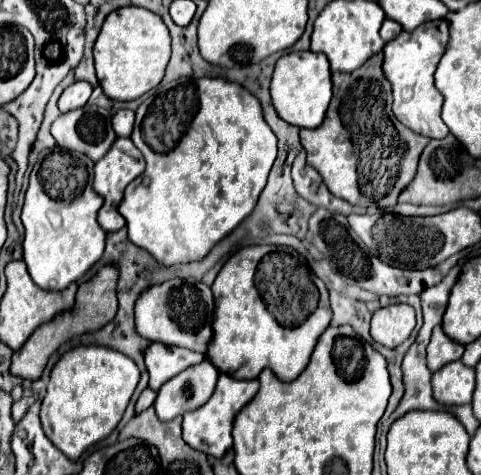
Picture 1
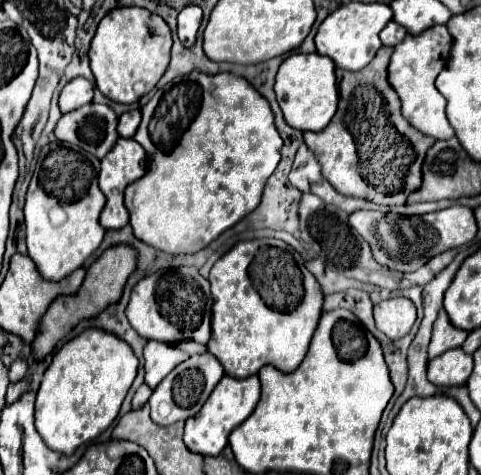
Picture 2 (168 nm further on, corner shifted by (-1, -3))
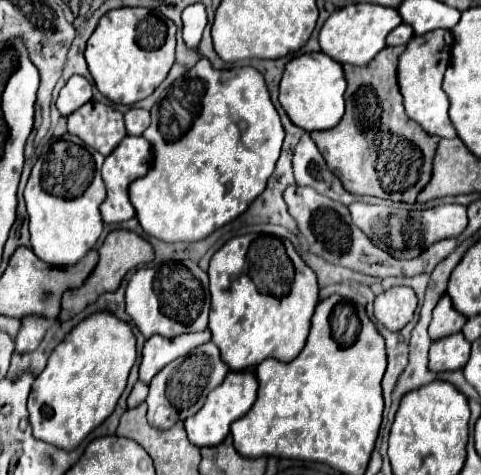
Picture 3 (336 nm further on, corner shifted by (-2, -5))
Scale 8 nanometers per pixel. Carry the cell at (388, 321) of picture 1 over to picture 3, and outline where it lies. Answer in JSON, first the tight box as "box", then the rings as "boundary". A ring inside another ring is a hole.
{"box":[375,287,417,331],"boundary":[[[391,287],[375,297],[375,317],[391,331],[401,331],[417,309],[417,297],[411,287]]]}

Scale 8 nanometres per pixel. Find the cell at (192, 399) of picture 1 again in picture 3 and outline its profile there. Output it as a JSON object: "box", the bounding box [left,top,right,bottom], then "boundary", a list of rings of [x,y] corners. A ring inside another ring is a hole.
{"box":[147,341,229,429],"boundary":[[[207,341],[195,349],[191,349],[189,355],[179,357],[165,365],[149,383],[149,395],[147,395],[147,421],[155,429],[171,429],[177,421],[183,421],[191,415],[195,415],[203,403],[209,391],[213,391],[229,373],[229,367],[221,361],[219,349],[213,341]]]}

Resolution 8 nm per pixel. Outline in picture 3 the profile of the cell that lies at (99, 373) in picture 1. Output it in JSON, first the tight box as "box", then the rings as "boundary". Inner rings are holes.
{"box":[27,311,135,451],"boundary":[[[97,311],[85,317],[53,349],[45,369],[31,385],[27,409],[33,435],[65,451],[75,449],[113,413],[135,361],[135,335],[129,323],[117,319],[111,311]]]}

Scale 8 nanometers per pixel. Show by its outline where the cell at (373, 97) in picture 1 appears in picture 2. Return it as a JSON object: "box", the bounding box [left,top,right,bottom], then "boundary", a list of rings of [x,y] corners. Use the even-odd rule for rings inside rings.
{"box":[304,47,434,205],"boundary":[[[382,47],[376,57],[356,73],[336,69],[340,103],[334,119],[320,133],[304,133],[304,141],[314,151],[318,163],[322,165],[324,179],[342,195],[372,201],[376,205],[404,205],[406,197],[416,191],[422,183],[422,161],[428,147],[434,143],[432,137],[418,133],[400,113],[400,99],[386,79],[386,67],[392,55],[392,47]]]}

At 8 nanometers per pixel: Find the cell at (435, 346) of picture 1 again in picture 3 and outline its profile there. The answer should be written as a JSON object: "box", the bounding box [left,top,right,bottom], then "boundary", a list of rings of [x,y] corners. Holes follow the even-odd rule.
{"box":[429,295,465,339],"boundary":[[[443,295],[437,303],[437,307],[433,309],[433,319],[431,319],[431,325],[429,325],[429,335],[431,339],[441,339],[441,337],[447,337],[447,335],[453,335],[453,333],[459,333],[465,325],[465,317],[455,311],[449,295]]]}

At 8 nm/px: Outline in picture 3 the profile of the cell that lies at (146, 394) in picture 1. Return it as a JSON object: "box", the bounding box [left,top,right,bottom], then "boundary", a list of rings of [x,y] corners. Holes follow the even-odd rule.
{"box":[127,381,149,407],"boundary":[[[137,381],[137,383],[135,383],[135,387],[133,387],[133,389],[131,389],[131,393],[129,393],[127,405],[129,405],[129,407],[137,407],[139,403],[143,403],[143,401],[145,401],[145,397],[147,397],[147,391],[149,391],[149,387],[147,387],[143,381]]]}

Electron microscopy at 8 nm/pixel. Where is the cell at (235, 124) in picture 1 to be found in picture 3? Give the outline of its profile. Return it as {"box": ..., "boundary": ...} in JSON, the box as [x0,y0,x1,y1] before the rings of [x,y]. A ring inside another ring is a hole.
{"box":[129,59,285,243],"boundary":[[[201,59],[195,67],[195,73],[207,81],[207,97],[201,100],[201,110],[191,128],[178,141],[165,141],[159,131],[159,105],[151,109],[153,121],[143,132],[143,137],[155,147],[153,169],[131,183],[129,197],[137,211],[141,227],[167,243],[175,241],[201,241],[209,237],[215,229],[237,219],[255,197],[259,197],[271,177],[275,163],[281,153],[281,143],[285,137],[279,113],[275,111],[269,89],[263,81],[263,75],[253,67],[233,67],[231,71],[217,71],[207,59]]]}

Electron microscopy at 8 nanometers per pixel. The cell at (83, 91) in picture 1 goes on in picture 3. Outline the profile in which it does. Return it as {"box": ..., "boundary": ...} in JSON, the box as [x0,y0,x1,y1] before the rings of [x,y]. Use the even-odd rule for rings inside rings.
{"box":[57,75,91,115],"boundary":[[[73,75],[65,87],[59,91],[59,99],[57,99],[57,109],[61,115],[71,115],[73,111],[77,111],[81,105],[85,105],[91,99],[91,83],[81,77],[81,75]]]}

